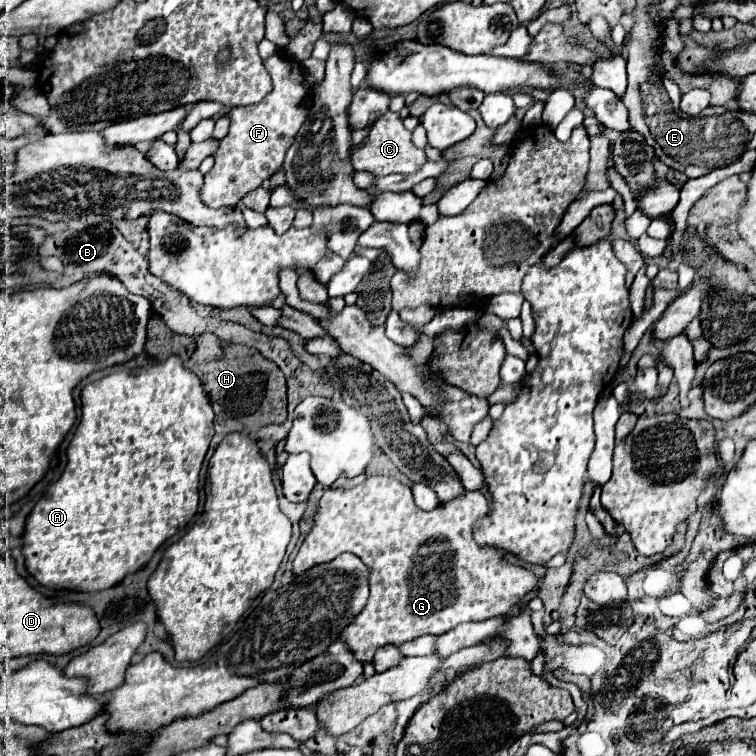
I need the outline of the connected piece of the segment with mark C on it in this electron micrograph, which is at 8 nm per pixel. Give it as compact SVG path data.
M387 111L383 117L379 117L373 123L369 137L353 149L351 161L353 161L355 171L365 169L365 171L373 173L375 177L385 177L391 173L415 173L427 159L425 159L425 153L411 143L411 131L407 131L403 127L399 113Z

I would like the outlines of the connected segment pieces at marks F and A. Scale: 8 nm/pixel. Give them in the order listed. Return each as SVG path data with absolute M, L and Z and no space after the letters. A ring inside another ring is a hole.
M273 53L263 61L265 69L273 77L273 91L255 105L231 107L225 115L231 119L229 133L221 139L219 149L213 153L215 165L205 175L205 185L201 189L201 199L205 205L233 207L249 191L263 185L273 173L283 165L287 149L293 145L297 131L307 119L305 103L311 97L311 89L305 87L305 71L299 61L291 61L285 53Z
M171 355L167 361L163 363L155 363L145 367L145 371L115 371L95 383L89 383L83 387L81 393L81 421L77 427L77 433L67 449L67 467L63 471L63 475L59 477L57 483L53 483L49 487L49 491L45 493L45 497L33 507L33 511L27 517L25 523L25 533L23 533L23 557L25 557L25 567L29 571L29 575L33 575L41 585L51 587L51 589L69 589L69 591L85 591L85 593L95 593L95 591L103 591L109 589L113 585L117 585L127 573L135 573L139 569L143 569L153 553L173 535L177 535L179 531L183 531L191 519L197 513L197 505L199 505L199 471L205 459L205 453L209 449L209 441L213 437L213 409L209 403L209 397L199 381L197 375L193 375L191 371L187 371L185 367L181 367L181 359L177 355Z

